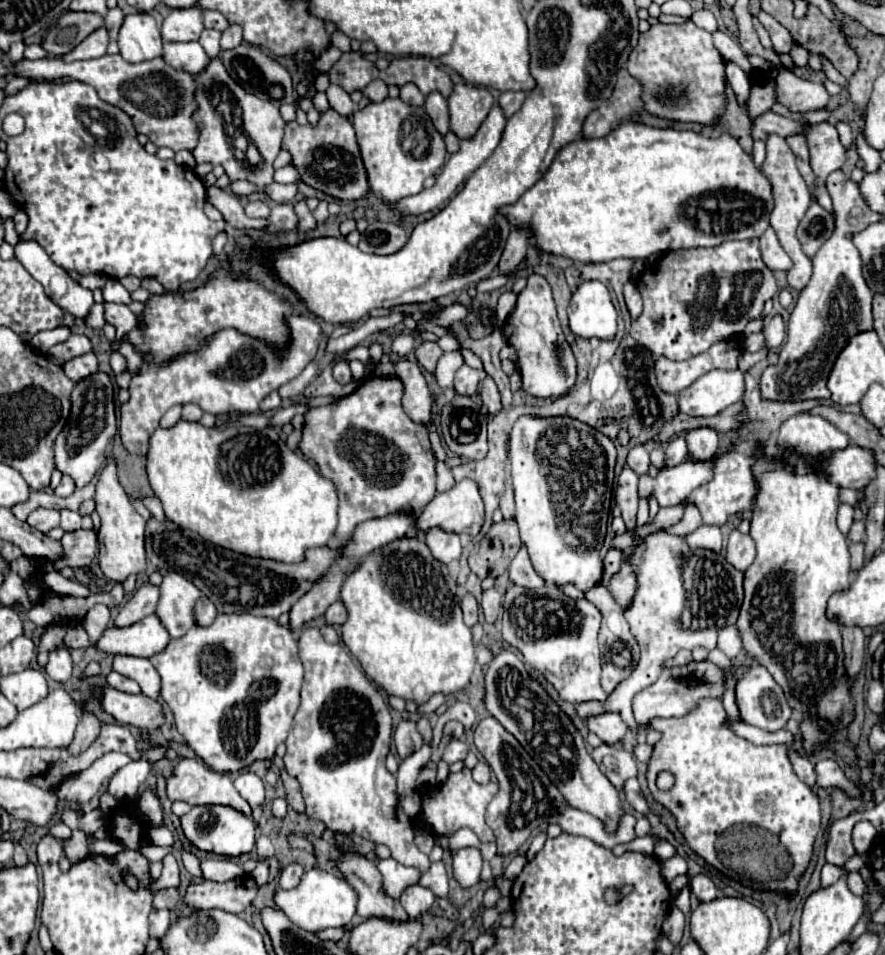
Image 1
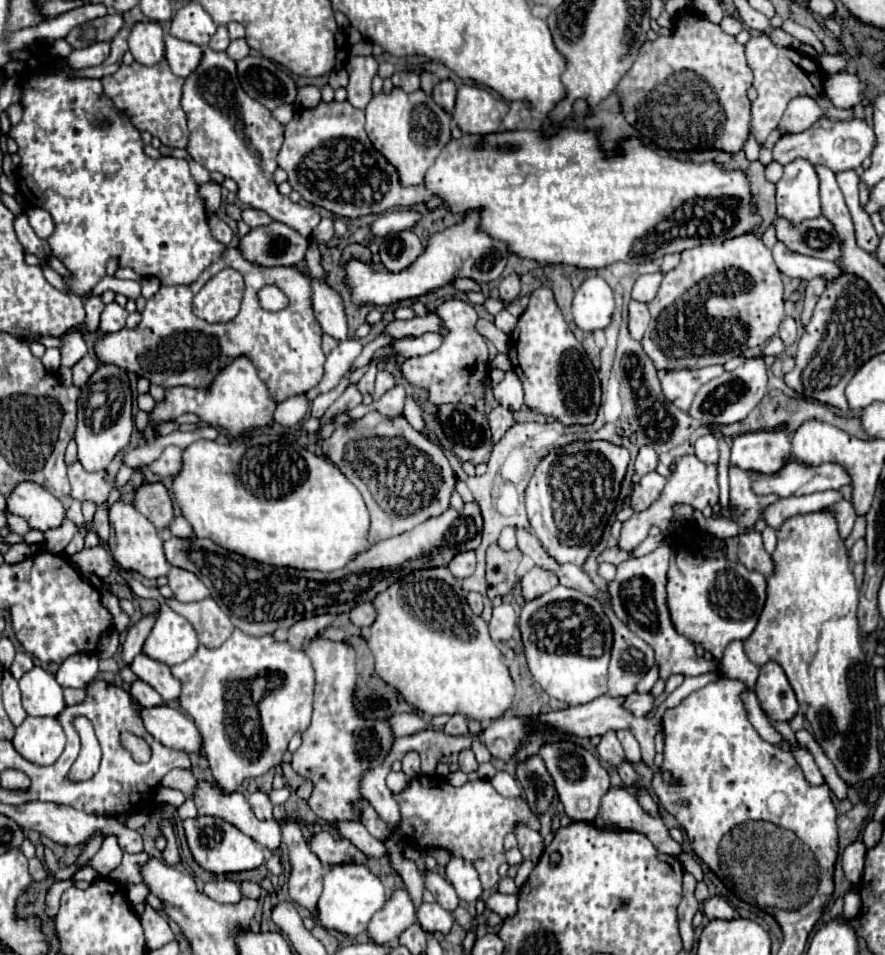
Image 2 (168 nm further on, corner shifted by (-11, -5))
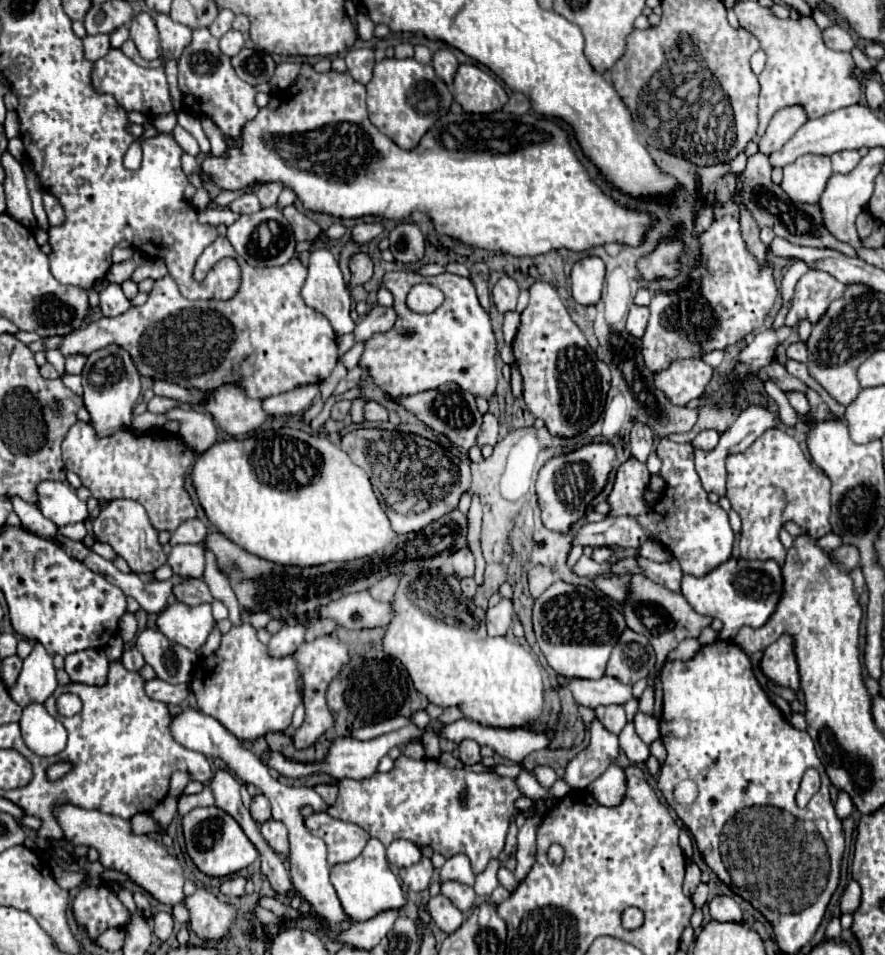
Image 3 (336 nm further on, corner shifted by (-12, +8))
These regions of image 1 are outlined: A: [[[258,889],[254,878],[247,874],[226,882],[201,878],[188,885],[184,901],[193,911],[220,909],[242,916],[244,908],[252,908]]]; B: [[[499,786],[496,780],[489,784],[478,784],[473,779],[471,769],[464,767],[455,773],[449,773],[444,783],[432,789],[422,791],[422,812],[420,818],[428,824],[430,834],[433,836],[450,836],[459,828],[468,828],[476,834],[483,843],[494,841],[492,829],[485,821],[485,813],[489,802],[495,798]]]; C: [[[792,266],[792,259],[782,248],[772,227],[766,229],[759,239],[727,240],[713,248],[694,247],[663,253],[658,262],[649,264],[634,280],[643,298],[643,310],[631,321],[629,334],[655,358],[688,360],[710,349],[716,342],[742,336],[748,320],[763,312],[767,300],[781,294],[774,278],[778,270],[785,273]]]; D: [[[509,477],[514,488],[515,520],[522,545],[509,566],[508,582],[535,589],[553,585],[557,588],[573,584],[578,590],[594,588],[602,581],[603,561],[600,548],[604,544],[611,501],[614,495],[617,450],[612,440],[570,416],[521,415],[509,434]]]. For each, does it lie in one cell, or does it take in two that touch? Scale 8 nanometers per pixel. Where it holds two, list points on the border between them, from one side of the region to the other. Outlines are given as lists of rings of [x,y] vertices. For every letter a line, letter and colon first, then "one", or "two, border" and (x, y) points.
A: one
B: one
C: two, border (759, 239), (758, 248), (761, 259), (776, 272)
D: two, border (522, 544), (532, 562), (533, 569), (547, 584)

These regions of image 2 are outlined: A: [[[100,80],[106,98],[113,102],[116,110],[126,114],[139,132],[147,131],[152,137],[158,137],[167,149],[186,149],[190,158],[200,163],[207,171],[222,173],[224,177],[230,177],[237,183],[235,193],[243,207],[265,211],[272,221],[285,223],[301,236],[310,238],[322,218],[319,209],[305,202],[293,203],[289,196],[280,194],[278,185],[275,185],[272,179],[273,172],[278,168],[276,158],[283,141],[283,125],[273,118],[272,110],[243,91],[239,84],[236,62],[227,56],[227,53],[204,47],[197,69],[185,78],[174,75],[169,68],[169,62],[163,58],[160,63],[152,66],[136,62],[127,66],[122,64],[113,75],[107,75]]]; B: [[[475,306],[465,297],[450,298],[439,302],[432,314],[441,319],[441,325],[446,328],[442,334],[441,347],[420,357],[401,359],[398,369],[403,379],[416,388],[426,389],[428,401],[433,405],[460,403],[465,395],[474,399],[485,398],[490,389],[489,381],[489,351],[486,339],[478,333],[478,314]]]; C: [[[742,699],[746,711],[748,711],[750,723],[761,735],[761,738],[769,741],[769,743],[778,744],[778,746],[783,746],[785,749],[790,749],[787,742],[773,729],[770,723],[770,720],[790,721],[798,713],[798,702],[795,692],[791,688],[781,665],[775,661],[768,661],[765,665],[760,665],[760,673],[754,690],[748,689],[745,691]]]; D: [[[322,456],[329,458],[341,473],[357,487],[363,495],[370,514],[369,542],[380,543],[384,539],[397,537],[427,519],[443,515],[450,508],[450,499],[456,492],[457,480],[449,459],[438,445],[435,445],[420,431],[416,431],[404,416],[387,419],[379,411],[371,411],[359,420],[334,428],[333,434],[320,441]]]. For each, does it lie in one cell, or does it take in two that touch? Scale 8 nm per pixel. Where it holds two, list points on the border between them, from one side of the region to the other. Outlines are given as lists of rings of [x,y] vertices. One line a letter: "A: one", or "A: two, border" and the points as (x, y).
A: two, border (184, 78), (180, 94), (180, 106), (185, 114), (187, 124), (188, 138), (186, 148)
B: one
C: two, border (754, 689), (758, 703), (770, 719)
D: one

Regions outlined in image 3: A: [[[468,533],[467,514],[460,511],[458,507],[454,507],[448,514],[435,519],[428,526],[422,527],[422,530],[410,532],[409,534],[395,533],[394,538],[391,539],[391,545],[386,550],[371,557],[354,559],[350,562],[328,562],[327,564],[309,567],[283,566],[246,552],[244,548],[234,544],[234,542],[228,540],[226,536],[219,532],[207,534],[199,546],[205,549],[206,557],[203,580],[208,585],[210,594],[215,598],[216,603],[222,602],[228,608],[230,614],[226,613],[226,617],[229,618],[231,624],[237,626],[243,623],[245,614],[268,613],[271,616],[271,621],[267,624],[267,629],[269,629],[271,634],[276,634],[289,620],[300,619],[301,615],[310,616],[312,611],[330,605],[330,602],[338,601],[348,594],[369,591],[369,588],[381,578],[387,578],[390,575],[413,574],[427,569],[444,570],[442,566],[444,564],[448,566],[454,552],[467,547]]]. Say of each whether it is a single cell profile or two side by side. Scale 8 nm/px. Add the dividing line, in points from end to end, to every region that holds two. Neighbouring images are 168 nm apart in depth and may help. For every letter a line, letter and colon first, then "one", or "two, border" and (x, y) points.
A: two, border (205, 551), (214, 557), (217, 569), (230, 584), (239, 605), (239, 614), (243, 618)

